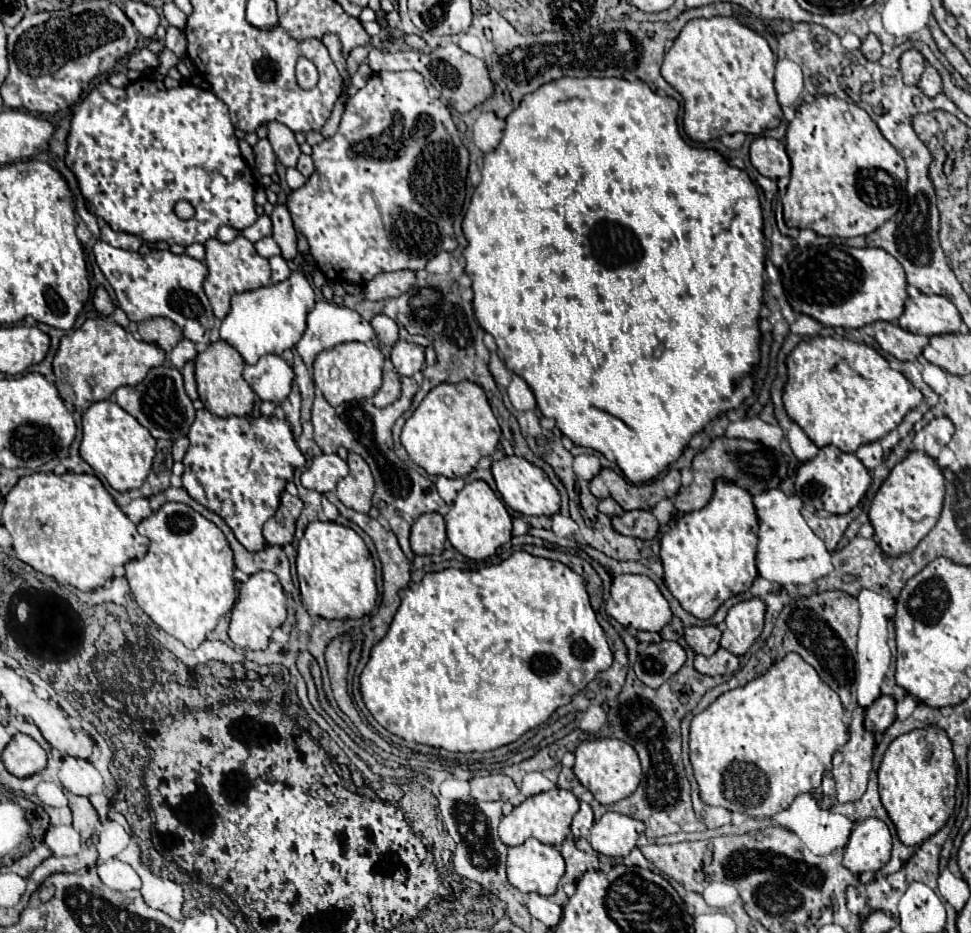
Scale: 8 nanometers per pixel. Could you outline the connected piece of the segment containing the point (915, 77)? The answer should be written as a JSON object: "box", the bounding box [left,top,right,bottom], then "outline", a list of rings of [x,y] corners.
{"box":[900,50,926,84],"outline":[[[906,50],[900,56],[900,72],[906,84],[916,84],[924,72],[924,66],[926,66],[926,60],[918,50]]]}

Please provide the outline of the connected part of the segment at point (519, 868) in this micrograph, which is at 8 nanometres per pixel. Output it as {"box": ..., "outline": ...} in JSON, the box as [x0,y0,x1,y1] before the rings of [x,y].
{"box":[508,838,564,896],"outline":[[[528,838],[520,846],[508,848],[508,880],[522,892],[550,896],[564,874],[564,858],[556,846]]]}

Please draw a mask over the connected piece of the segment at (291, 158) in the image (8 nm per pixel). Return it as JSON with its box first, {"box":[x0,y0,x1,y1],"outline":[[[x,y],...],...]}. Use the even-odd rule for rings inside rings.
{"box":[266,122,300,168],"outline":[[[266,122],[266,128],[268,128],[268,140],[278,160],[286,168],[296,166],[298,156],[300,156],[300,146],[294,138],[294,132],[288,126],[282,126],[280,122]]]}

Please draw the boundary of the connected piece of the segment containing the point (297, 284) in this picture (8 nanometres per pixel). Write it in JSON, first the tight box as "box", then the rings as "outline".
{"box":[220,270,316,364],"outline":[[[292,270],[290,278],[278,282],[278,284],[268,284],[262,288],[254,288],[254,290],[246,290],[240,292],[232,298],[232,308],[228,312],[228,316],[222,320],[220,326],[220,338],[226,340],[230,346],[234,346],[246,364],[254,364],[258,362],[260,356],[264,354],[282,354],[286,348],[294,348],[298,344],[298,340],[302,338],[304,330],[306,330],[306,314],[310,312],[310,308],[316,302],[316,294],[312,284],[308,282],[308,278],[302,274],[302,270]]]}

